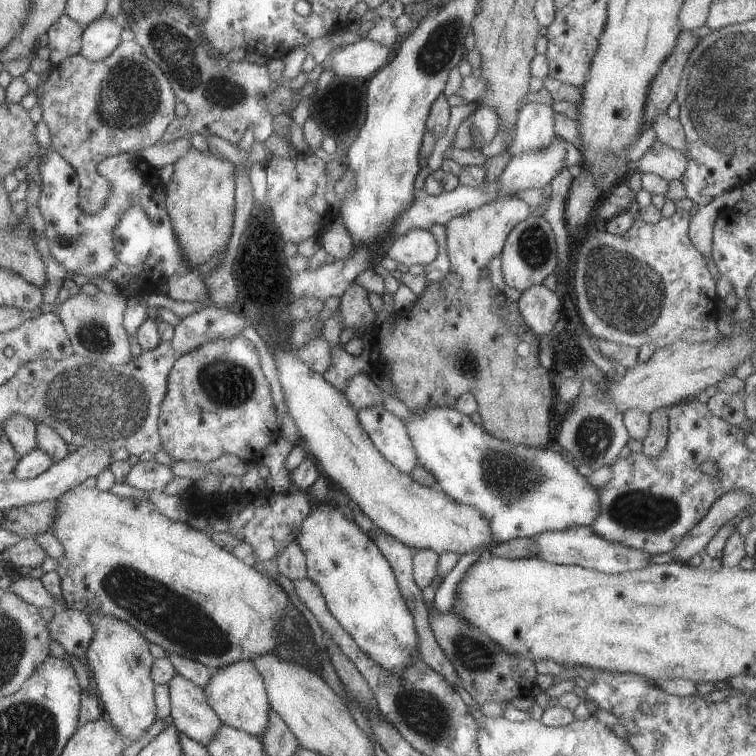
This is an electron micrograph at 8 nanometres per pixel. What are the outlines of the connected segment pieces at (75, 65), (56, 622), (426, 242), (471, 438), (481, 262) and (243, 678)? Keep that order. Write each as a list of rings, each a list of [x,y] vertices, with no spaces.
[[[120,42],[109,56],[89,62],[81,54],[71,55],[47,72],[47,79],[39,82],[32,90],[36,95],[36,104],[41,108],[42,120],[47,124],[51,144],[54,151],[63,157],[78,174],[80,187],[77,196],[77,206],[85,214],[97,214],[109,198],[111,184],[97,174],[96,166],[105,157],[121,154],[122,152],[138,152],[142,148],[157,143],[161,134],[175,119],[175,94],[161,72],[159,66],[151,62],[137,42]]]
[[[65,608],[55,612],[46,623],[51,639],[59,642],[73,658],[84,658],[85,650],[93,638],[93,626],[84,612]]]
[[[428,229],[409,230],[395,238],[395,242],[386,250],[389,258],[407,267],[411,264],[425,266],[435,260],[437,253],[437,241]]]
[[[427,406],[412,412],[411,418],[403,420],[403,424],[415,448],[417,465],[431,472],[438,487],[455,501],[474,506],[481,512],[489,524],[493,542],[533,538],[541,532],[555,532],[571,526],[589,526],[599,514],[597,488],[593,488],[587,478],[577,472],[576,465],[552,444],[546,448],[531,448],[499,440],[454,407]]]
[[[513,196],[491,200],[475,210],[469,210],[461,216],[452,217],[444,224],[447,256],[449,258],[450,272],[459,276],[461,290],[465,294],[473,294],[477,282],[486,269],[491,258],[499,255],[509,231],[524,218],[531,215],[529,206]]]
[[[237,661],[212,670],[209,682],[203,685],[202,689],[209,708],[213,710],[222,724],[260,739],[269,720],[270,704],[264,682],[259,672],[255,670],[252,661]]]

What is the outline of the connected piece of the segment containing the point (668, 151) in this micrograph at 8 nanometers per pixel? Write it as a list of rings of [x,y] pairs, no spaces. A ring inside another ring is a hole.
[[[656,140],[635,162],[635,166],[639,172],[653,173],[671,182],[680,180],[685,172],[686,162],[684,153]]]

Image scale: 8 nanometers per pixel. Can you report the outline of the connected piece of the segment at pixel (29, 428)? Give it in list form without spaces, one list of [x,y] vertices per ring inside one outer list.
[[[13,414],[13,416],[5,418],[2,428],[5,436],[9,438],[13,450],[15,450],[19,456],[22,457],[37,447],[35,423],[33,420],[29,420],[27,416],[23,416],[23,414]]]

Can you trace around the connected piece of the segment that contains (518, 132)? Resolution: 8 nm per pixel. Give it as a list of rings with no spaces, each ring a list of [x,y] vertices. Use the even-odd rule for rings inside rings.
[[[527,102],[517,112],[515,122],[515,138],[511,142],[509,155],[521,154],[521,152],[535,152],[555,138],[553,133],[553,112],[551,104],[543,102]]]

